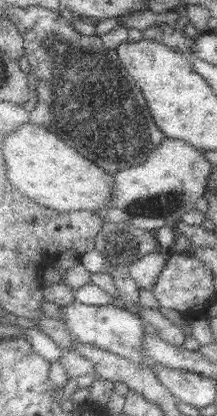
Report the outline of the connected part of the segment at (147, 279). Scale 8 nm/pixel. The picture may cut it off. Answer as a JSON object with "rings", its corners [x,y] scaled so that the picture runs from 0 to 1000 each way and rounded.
{"rings":[[[737,599],[631,625],[590,649],[650,692],[710,700],[783,623],[788,608]]]}

